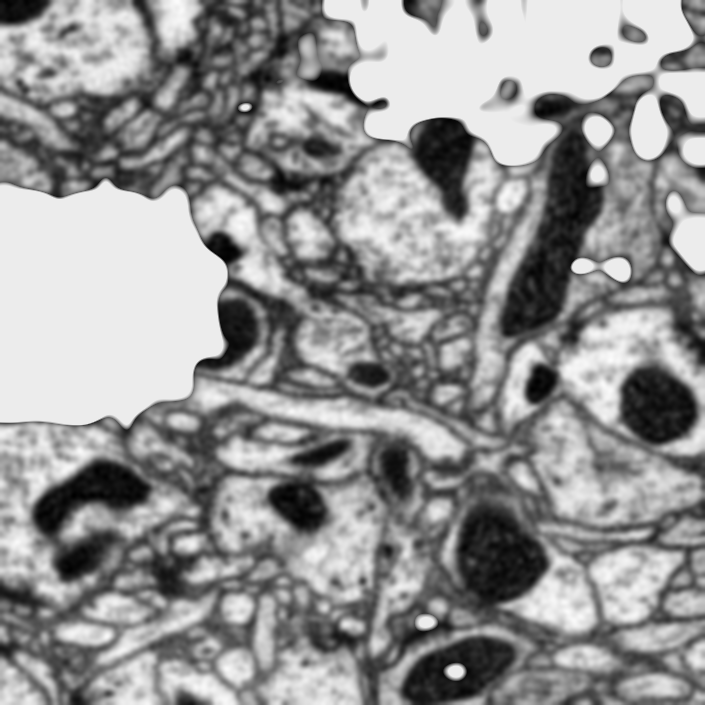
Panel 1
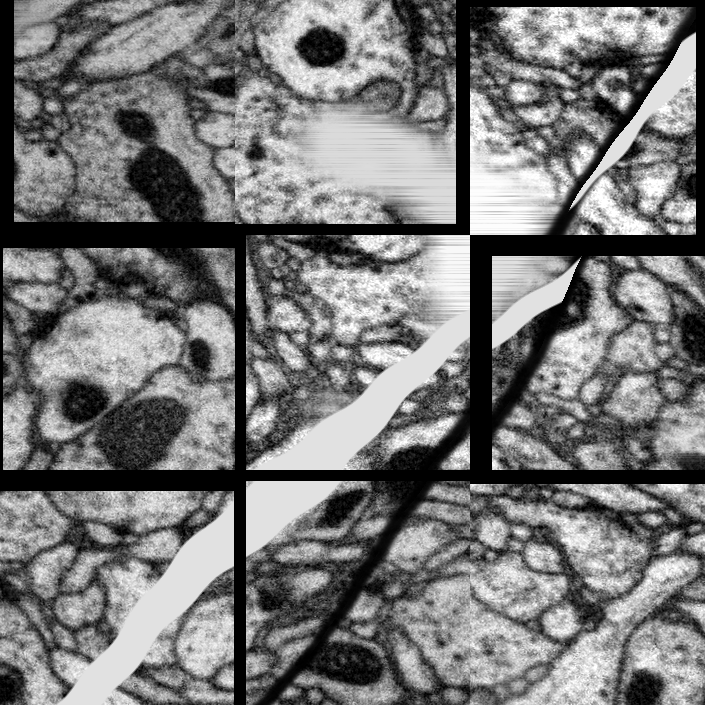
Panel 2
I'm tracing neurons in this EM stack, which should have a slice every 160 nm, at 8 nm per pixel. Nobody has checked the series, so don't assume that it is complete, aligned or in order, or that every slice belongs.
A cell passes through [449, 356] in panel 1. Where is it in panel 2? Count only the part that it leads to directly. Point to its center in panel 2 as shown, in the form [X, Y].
[285, 316]

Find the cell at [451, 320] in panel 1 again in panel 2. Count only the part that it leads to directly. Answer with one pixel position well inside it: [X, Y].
[320, 316]

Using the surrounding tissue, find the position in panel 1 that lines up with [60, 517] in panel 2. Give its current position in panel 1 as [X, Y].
[688, 517]

